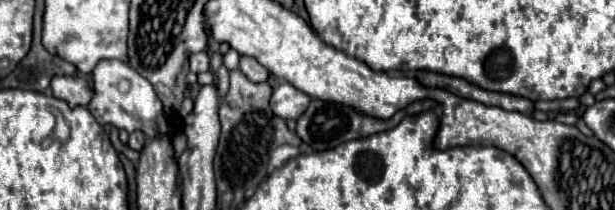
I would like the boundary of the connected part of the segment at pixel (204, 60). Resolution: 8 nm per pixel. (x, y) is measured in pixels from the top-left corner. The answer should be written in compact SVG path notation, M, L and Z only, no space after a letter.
M205 51L201 53L193 53L189 57L189 67L193 73L203 73L203 71L209 71L209 55Z

